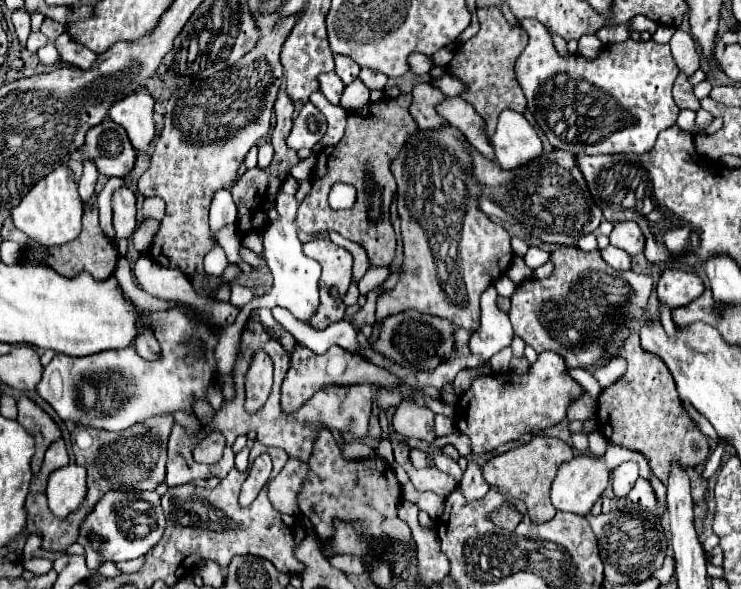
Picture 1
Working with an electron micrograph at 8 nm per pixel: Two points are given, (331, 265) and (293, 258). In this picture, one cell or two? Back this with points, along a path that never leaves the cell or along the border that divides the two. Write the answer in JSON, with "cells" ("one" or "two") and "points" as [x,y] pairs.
{"cells":"two","points":[[303,244],[303,253],[308,258],[318,261],[321,266],[318,286],[319,306],[316,313],[308,321],[304,322]]}

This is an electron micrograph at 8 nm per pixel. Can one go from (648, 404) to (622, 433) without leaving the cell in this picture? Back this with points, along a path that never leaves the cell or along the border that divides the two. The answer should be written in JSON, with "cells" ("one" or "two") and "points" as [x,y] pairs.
{"cells":"one","points":[[626,413]]}

